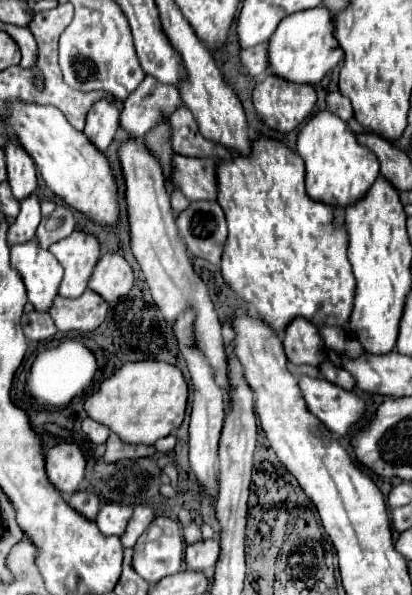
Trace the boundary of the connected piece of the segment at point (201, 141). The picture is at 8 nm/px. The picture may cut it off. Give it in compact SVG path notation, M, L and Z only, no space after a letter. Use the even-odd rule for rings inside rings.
M181 105L173 117L169 117L169 127L171 127L171 149L179 155L187 155L187 157L217 157L219 159L229 159L231 151L225 149L221 143L209 141L205 137L201 137L197 123L193 119L193 113Z

